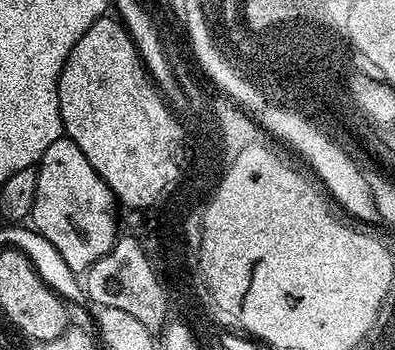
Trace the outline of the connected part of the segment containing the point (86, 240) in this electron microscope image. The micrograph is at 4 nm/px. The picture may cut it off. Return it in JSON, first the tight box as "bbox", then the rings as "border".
{"bbox":[31,137,119,273],"border":[[[68,137],[52,143],[36,169],[38,185],[31,214],[32,230],[38,231],[57,250],[59,257],[67,261],[74,273],[88,272],[119,238],[119,204],[113,197],[113,191],[103,177],[91,169],[91,161],[83,157],[83,149],[79,149],[79,145]]]}

